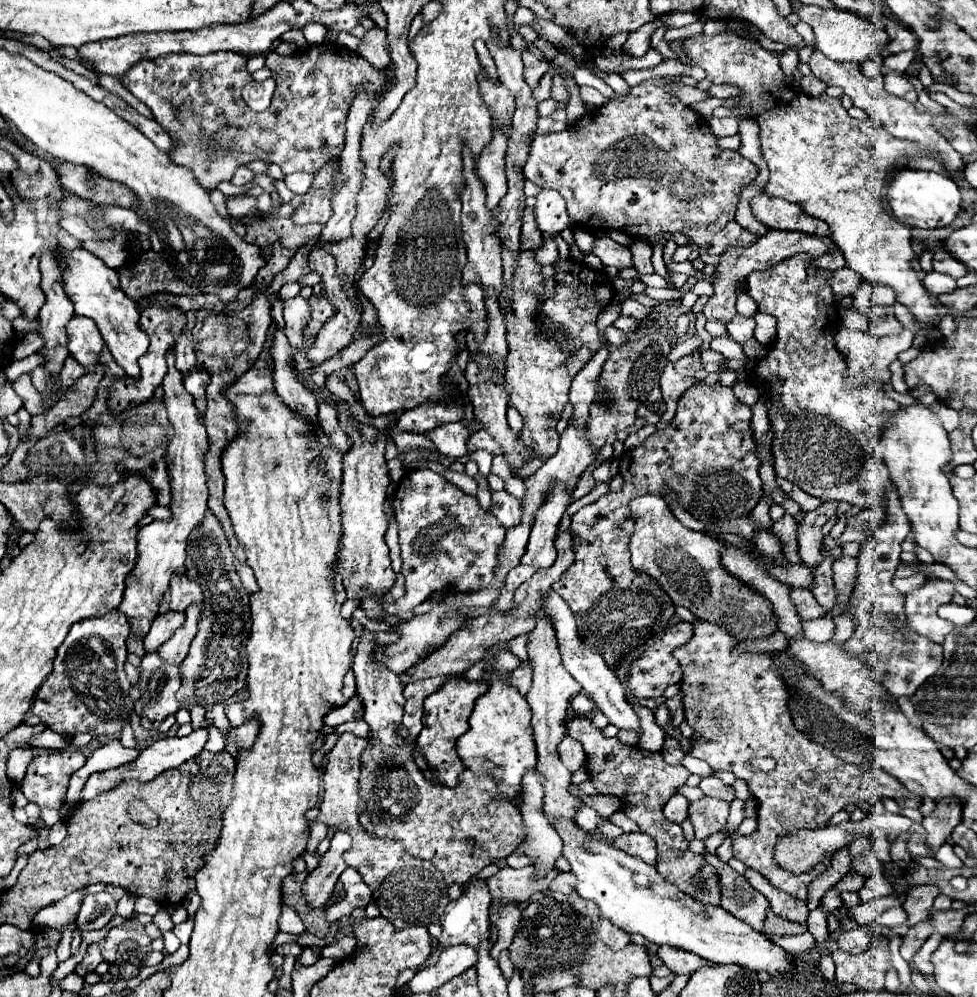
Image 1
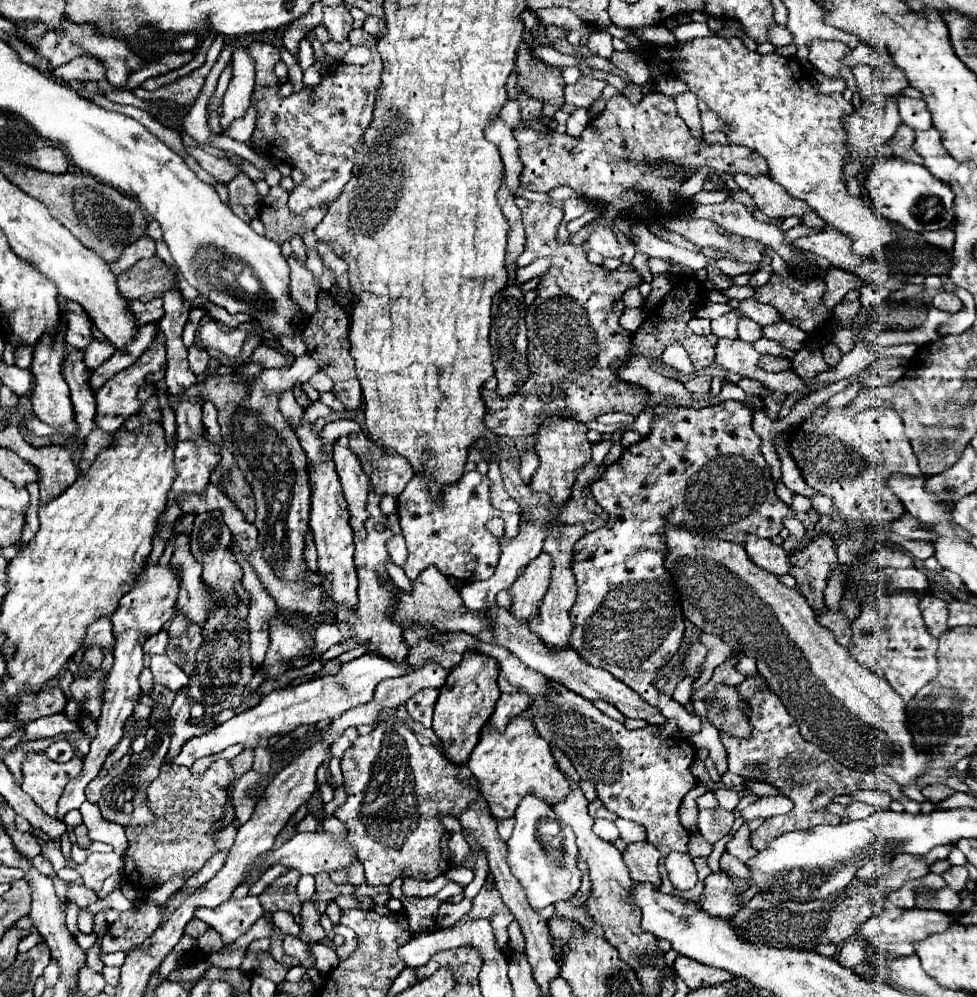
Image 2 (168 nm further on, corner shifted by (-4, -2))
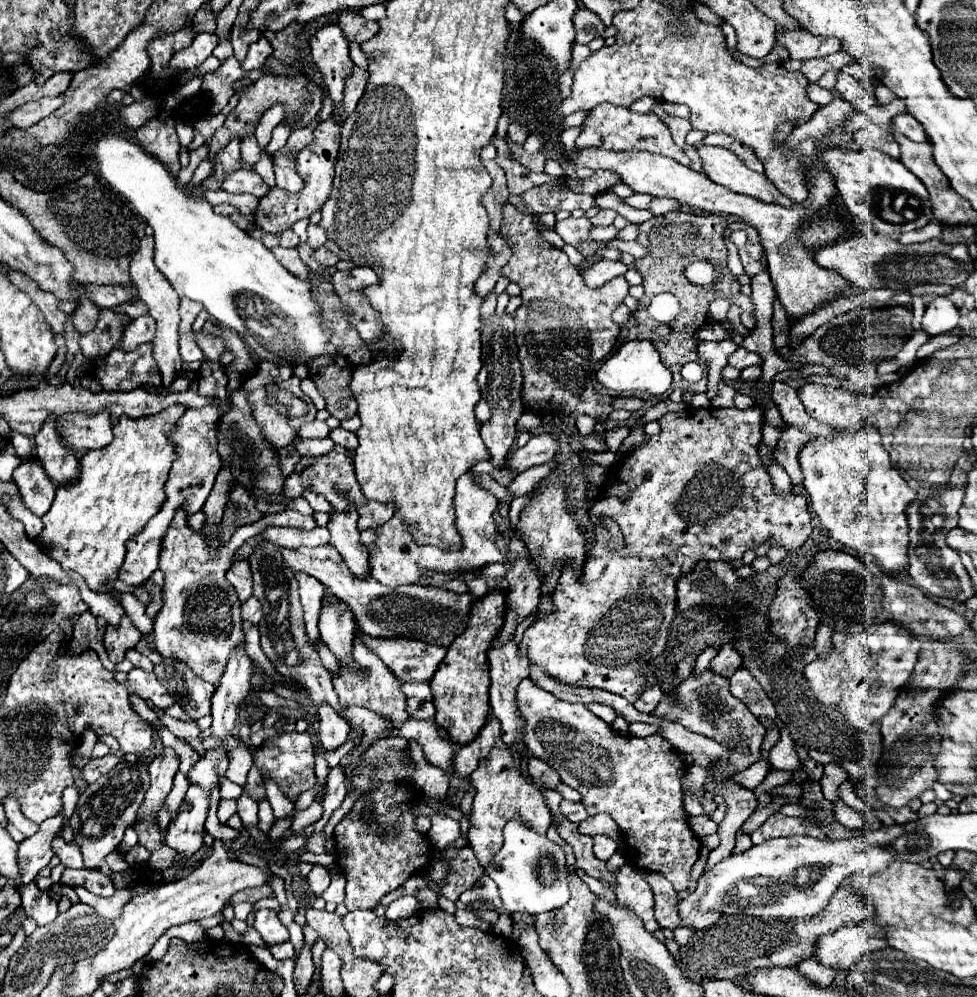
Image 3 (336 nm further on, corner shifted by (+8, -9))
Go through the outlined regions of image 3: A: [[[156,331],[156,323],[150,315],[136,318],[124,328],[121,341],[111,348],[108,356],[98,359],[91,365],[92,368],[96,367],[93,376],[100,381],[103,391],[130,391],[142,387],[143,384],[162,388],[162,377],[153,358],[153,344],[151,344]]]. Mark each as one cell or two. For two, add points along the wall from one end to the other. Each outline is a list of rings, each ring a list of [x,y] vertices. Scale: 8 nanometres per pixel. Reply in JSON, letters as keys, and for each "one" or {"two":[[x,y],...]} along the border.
{"A":{"two":[[121,340],[122,345],[128,350],[133,349],[140,343],[150,343]]}}

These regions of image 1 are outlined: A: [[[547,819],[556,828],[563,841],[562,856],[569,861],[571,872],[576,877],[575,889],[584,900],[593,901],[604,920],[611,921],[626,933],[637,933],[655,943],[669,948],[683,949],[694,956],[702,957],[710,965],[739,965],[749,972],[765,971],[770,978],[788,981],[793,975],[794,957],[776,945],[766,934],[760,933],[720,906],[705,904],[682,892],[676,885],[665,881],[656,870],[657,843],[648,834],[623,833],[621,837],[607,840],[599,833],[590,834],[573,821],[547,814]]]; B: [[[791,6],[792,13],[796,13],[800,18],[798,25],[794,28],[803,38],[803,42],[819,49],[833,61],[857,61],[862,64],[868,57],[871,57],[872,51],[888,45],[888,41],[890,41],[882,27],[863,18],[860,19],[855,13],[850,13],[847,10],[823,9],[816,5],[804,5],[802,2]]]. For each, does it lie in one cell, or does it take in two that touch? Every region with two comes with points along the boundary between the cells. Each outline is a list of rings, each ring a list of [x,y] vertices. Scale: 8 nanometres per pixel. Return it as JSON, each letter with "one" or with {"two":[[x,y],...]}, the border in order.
{"A":{"two":[[611,840],[610,843],[616,848],[639,857],[654,866]]},"B":{"two":[[799,21],[803,21],[811,28],[815,38],[815,46]]}}

